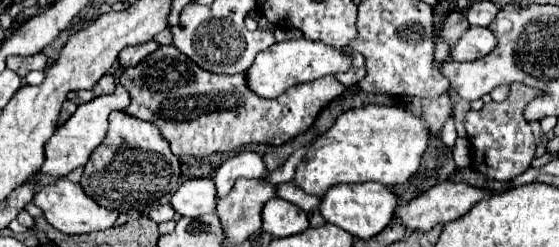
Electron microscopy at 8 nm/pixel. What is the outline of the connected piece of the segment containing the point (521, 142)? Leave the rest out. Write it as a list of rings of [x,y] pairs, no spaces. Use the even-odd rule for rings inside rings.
[[[519,82],[509,86],[509,96],[503,102],[489,102],[477,112],[467,112],[465,130],[467,140],[473,146],[473,168],[489,180],[513,180],[523,174],[531,160],[535,158],[535,138],[529,122],[523,118],[525,104],[529,100],[541,96],[541,90],[531,90],[529,86],[521,86]]]

